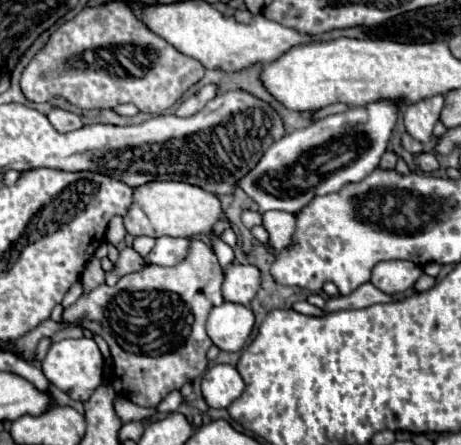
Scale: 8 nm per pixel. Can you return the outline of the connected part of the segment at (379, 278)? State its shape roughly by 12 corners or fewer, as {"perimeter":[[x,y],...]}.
{"perimeter":[[381,261],[371,283],[395,295],[411,289],[421,267],[411,261]]}

